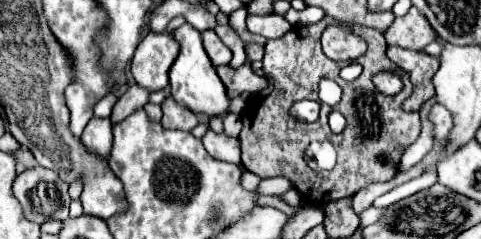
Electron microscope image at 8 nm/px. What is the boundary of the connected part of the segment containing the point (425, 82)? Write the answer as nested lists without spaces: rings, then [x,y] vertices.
[[[398,46],[388,48],[388,58],[410,76],[412,82],[412,94],[408,102],[404,100],[404,110],[406,112],[418,112],[426,100],[434,96],[434,84],[432,84],[432,74],[438,68],[438,58],[428,56],[426,52],[414,52],[414,50],[404,50]]]

